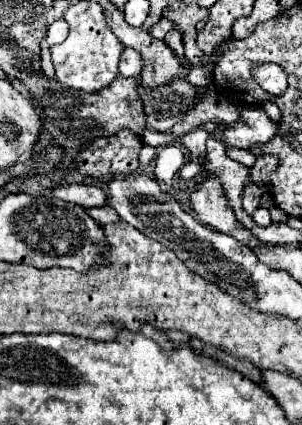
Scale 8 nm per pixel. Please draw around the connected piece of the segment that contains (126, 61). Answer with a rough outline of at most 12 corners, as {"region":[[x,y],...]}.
{"region":[[125,49],[119,61],[123,77],[141,73],[141,55],[135,49]]}

